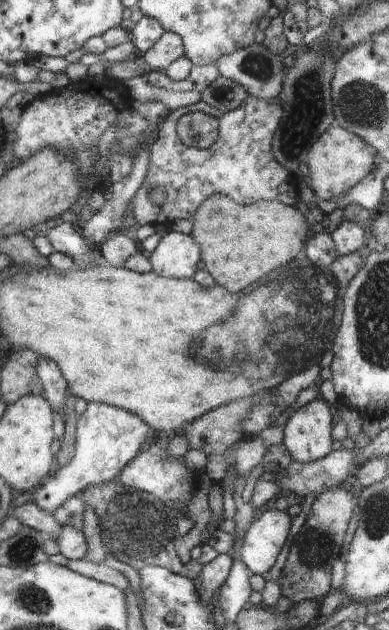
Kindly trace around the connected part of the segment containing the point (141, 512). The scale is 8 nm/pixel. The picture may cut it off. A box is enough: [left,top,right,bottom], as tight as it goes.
[83,480,204,581]

